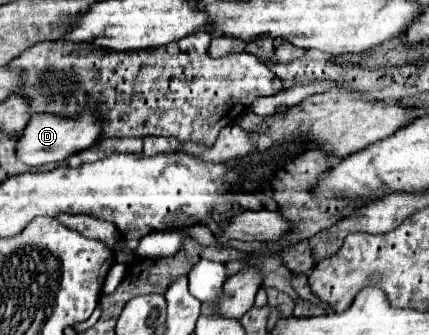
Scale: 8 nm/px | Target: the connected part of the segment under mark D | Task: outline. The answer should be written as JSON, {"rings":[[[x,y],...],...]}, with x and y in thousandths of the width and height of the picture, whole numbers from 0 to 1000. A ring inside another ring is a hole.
{"rings":[[[205,328],[172,352],[140,352],[140,346],[121,346],[121,340],[79,340],[42,412],[37,460],[42,460],[47,484],[56,484],[65,496],[103,496],[103,490],[121,490],[121,484],[145,484],[159,466],[182,460],[186,448],[200,448],[214,430],[224,430],[233,394],[238,394],[233,358]]]}

